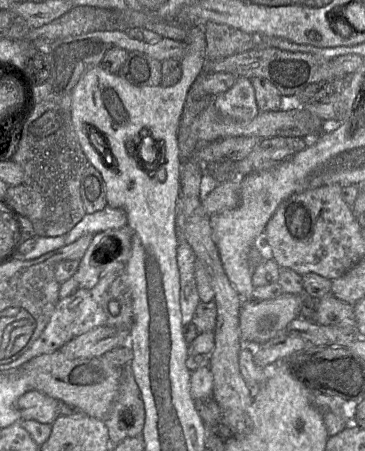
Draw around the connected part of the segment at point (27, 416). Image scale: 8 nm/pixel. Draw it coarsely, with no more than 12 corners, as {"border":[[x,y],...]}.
{"border":[[37,390],[17,400],[22,420],[52,424],[59,401]]}

